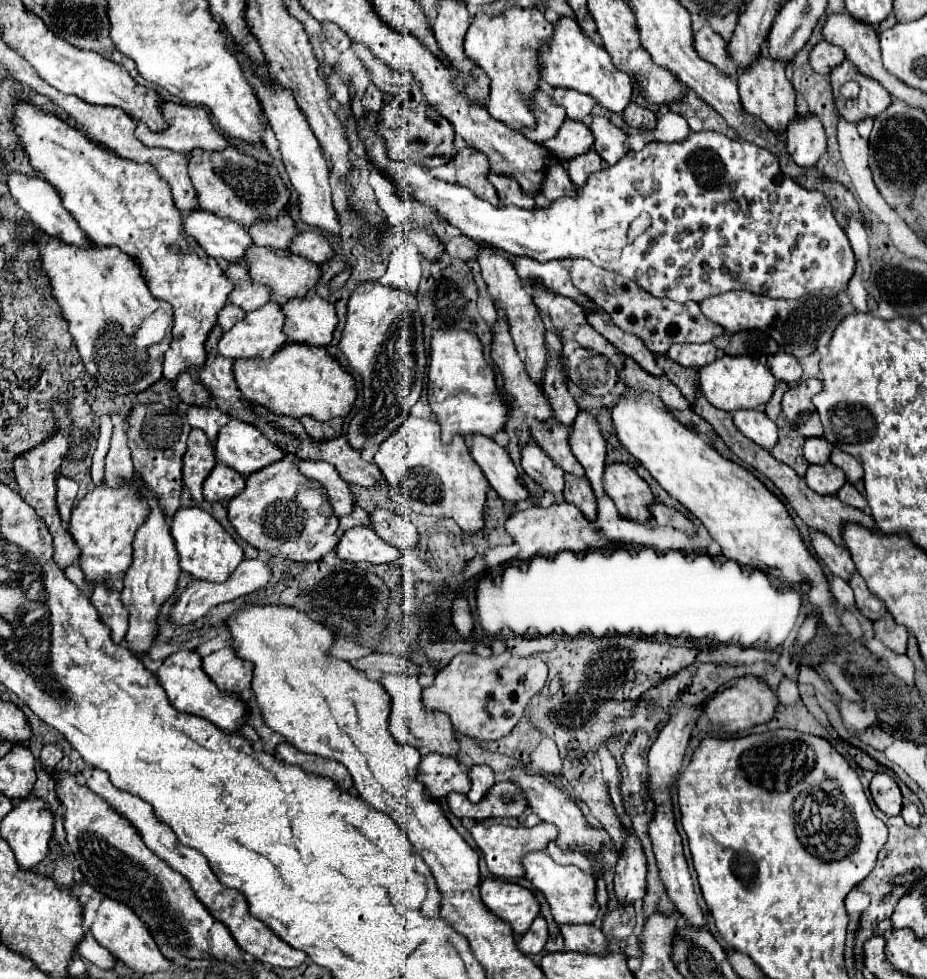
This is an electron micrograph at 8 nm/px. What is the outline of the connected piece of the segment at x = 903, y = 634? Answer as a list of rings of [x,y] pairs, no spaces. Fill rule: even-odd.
[[[885,614],[881,620],[875,620],[873,628],[875,628],[875,638],[881,640],[889,650],[897,654],[907,652],[907,628],[897,624],[891,614]]]

